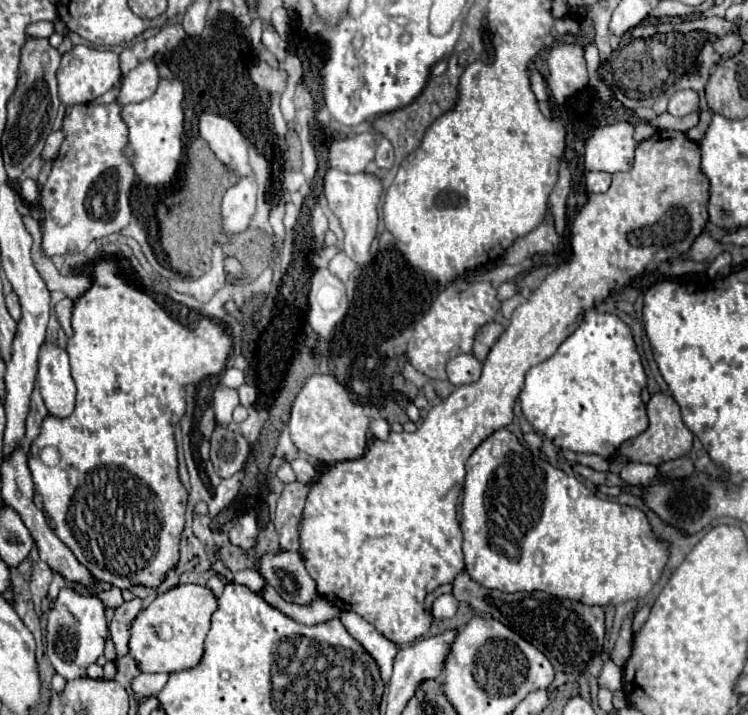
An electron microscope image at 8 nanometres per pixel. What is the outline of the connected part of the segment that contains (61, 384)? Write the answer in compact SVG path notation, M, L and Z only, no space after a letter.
M44 341L38 353L38 375L36 375L46 409L56 417L68 417L74 411L76 385L70 375L68 353Z

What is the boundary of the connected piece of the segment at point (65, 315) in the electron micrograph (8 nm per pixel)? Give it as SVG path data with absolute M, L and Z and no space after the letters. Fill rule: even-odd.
M62 299L62 301L56 305L56 315L58 315L58 321L60 321L60 325L62 325L62 329L66 331L66 335L68 335L68 337L72 335L72 325L70 325L72 307L74 307L74 303L72 303L70 299Z

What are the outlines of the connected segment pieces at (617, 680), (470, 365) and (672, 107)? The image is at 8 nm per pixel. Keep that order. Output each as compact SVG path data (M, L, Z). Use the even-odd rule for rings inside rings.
M608 661L600 673L600 687L608 687L612 691L620 691L624 685L624 669Z
M462 353L456 355L454 359L448 361L446 365L446 375L448 381L452 385L466 385L466 383L474 383L480 379L482 373L482 363L476 361L476 357L472 353Z
M684 89L684 91L676 91L670 101L668 101L668 113L676 115L676 117L684 117L692 111L698 109L698 95L692 89Z

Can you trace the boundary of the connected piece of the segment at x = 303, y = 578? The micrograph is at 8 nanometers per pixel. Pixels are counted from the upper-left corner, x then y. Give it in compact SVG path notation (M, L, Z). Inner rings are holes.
M264 553L260 555L256 569L266 579L266 583L270 583L282 595L282 599L290 603L306 605L318 597L316 583L308 575L298 553Z

